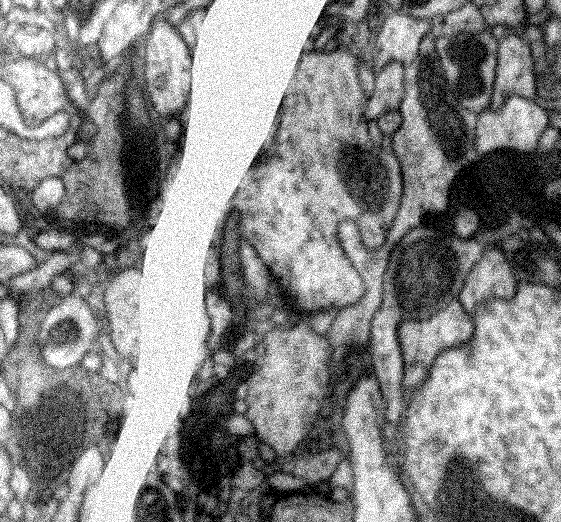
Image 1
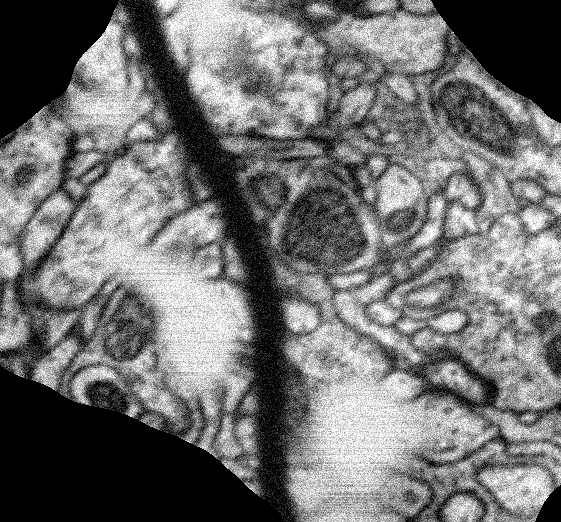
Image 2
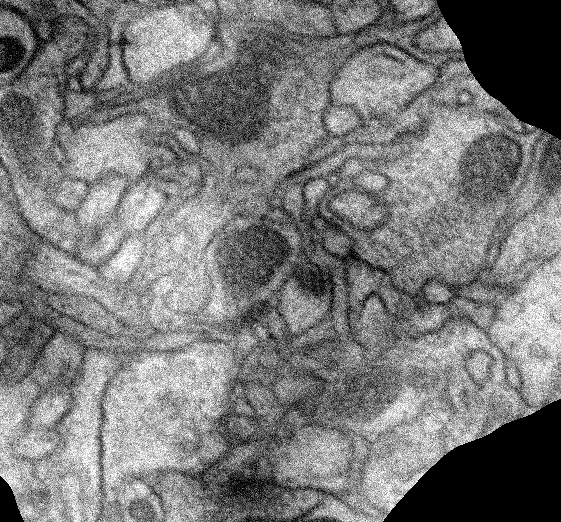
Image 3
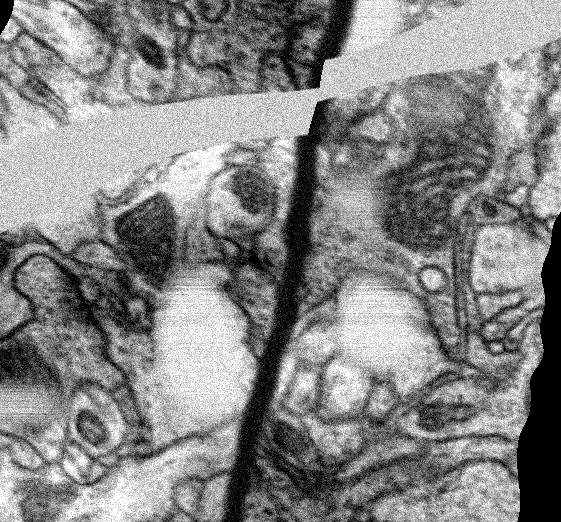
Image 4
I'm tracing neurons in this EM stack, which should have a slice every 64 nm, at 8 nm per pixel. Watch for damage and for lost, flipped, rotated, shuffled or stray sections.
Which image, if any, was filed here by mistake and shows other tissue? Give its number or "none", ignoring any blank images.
1

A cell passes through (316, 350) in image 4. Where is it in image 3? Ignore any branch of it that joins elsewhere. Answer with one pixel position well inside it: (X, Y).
(143, 201)

